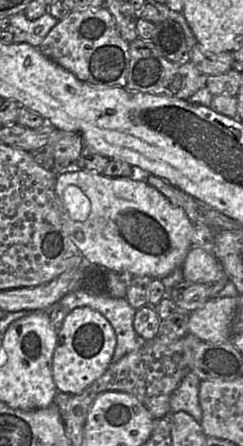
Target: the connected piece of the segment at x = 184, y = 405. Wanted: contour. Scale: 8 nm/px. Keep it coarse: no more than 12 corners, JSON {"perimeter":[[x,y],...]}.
{"perimeter":[[189,372],[170,397],[172,413],[183,411],[199,424],[200,378]]}

